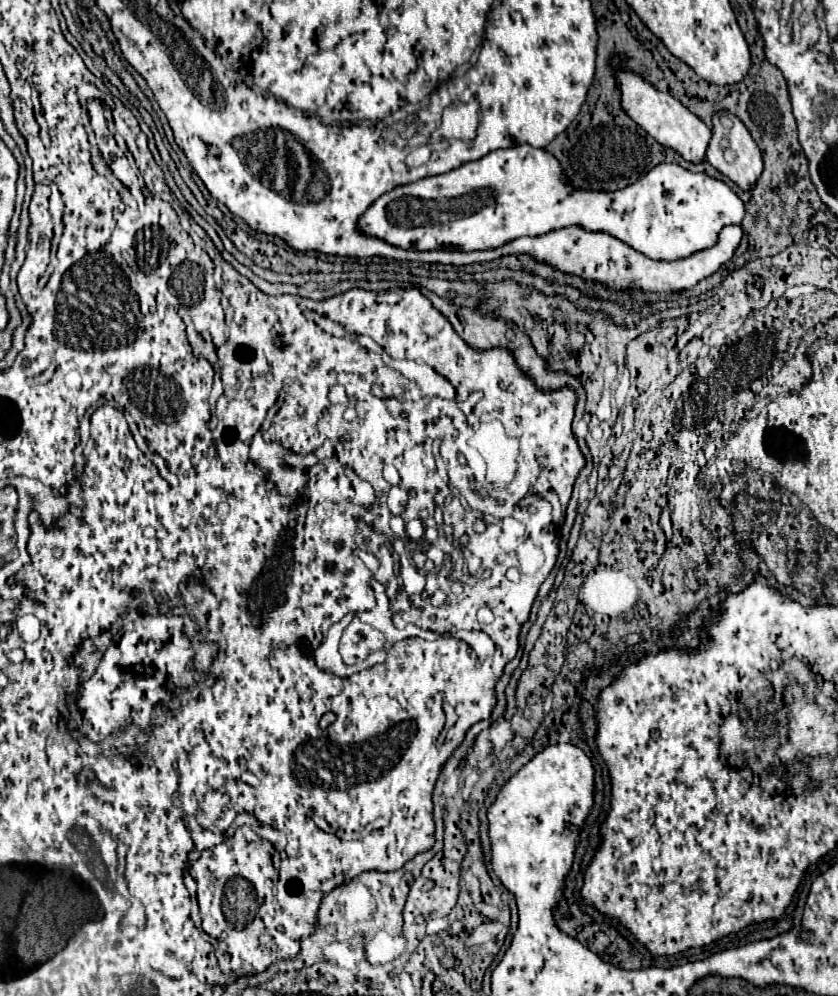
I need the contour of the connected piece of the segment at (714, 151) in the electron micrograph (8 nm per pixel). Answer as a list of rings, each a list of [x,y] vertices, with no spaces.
[[[721,112],[713,116],[713,138],[707,148],[707,162],[713,168],[717,168],[721,174],[725,174],[731,182],[735,182],[741,190],[751,190],[763,172],[761,152],[757,144],[749,136],[745,124],[741,124],[741,120],[737,120],[737,116],[729,112]]]

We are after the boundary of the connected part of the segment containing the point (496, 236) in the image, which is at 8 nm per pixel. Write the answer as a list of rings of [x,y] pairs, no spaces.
[[[519,144],[505,150],[495,150],[481,160],[467,162],[451,172],[427,176],[417,182],[397,186],[377,198],[357,220],[361,234],[379,238],[403,250],[493,250],[521,236],[543,236],[547,232],[581,226],[589,232],[605,232],[625,242],[633,250],[653,260],[681,260],[695,252],[717,244],[723,226],[741,224],[745,208],[741,198],[721,180],[709,178],[703,172],[689,172],[677,164],[659,164],[645,178],[617,192],[573,192],[565,180],[559,180],[559,164],[545,150]]]

